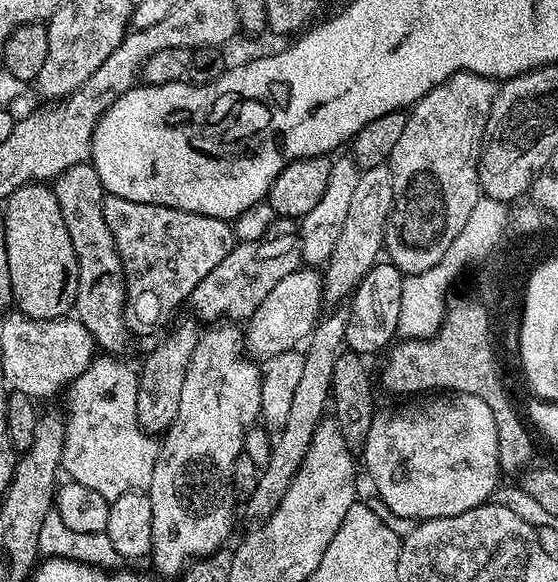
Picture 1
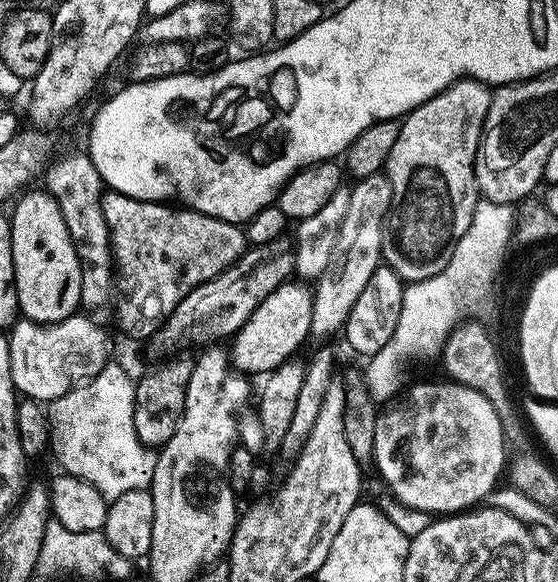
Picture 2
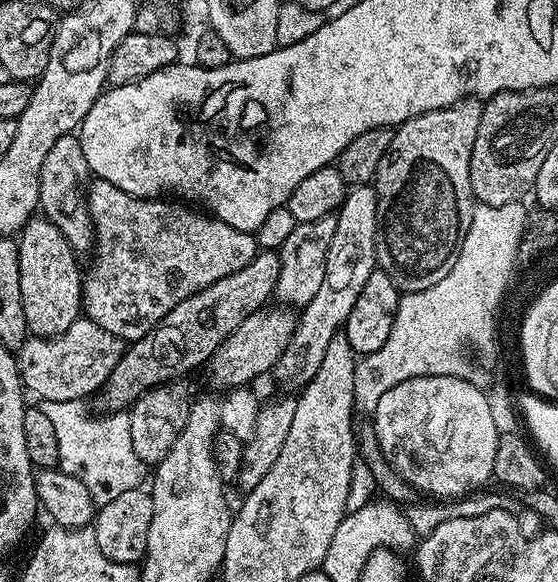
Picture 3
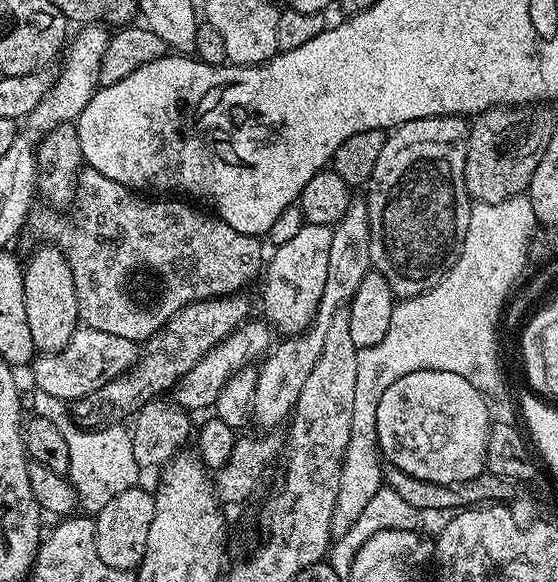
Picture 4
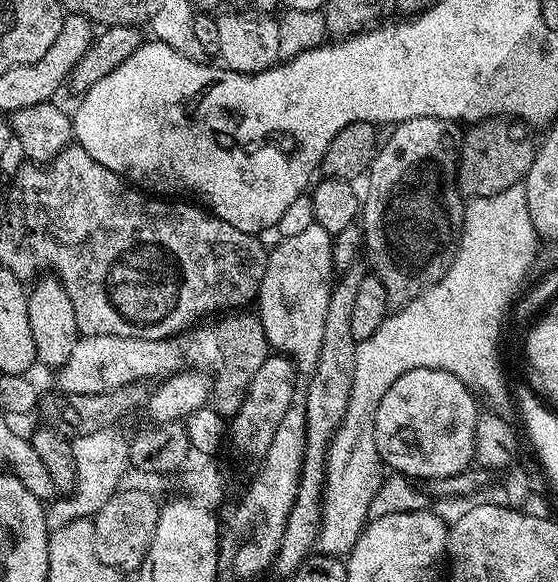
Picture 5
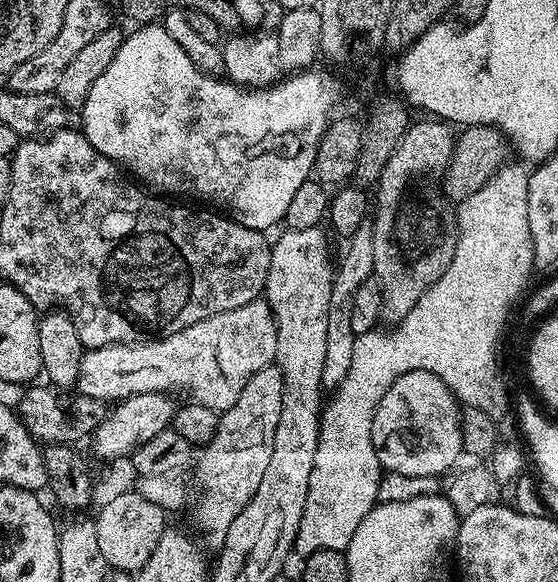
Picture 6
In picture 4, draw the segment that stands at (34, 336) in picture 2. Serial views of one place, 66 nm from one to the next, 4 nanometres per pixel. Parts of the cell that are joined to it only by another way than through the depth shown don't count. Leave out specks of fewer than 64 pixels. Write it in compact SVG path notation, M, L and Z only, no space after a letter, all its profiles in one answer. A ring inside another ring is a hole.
M77 327L76 333L61 352L37 355L30 365L35 387L65 402L78 402L84 396L94 394L123 372L127 372L138 359L137 341L118 338L118 334L106 334L102 330Z

